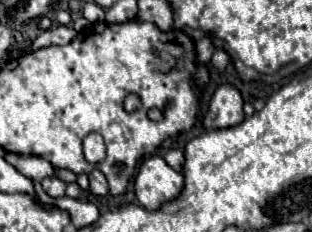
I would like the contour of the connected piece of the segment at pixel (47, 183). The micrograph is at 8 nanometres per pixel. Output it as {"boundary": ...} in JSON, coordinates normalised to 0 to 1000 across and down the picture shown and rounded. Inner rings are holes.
{"boundary":[[[160,759],[160,767],[141,767],[141,776],[135,776],[135,810],[141,810],[160,845],[186,853],[186,845],[205,845],[205,828],[212,828],[212,784],[199,784],[199,776],[179,767],[179,759]]]}

